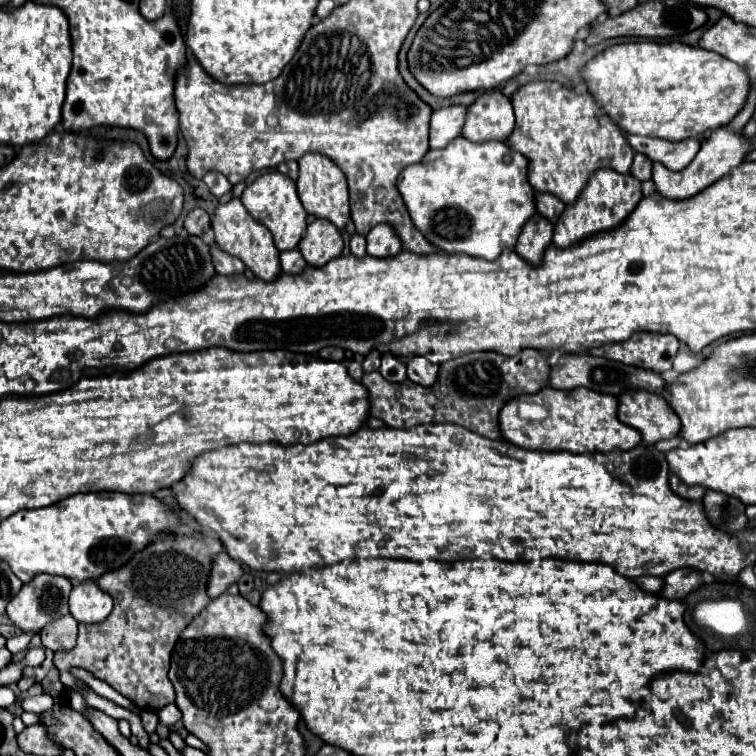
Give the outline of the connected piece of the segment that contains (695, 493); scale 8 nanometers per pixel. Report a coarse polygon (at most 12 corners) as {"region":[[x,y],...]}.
{"region":[[684,484],[672,488],[680,498],[702,500],[704,488],[684,488]]}

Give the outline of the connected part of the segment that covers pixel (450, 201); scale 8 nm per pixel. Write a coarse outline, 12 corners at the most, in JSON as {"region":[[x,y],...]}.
{"region":[[458,136],[406,166],[416,228],[496,260],[536,214],[528,160]]}

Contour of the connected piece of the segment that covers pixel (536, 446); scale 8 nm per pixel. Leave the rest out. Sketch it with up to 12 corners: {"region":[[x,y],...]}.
{"region":[[590,388],[520,396],[548,408],[500,410],[502,436],[528,450],[612,452],[642,442],[618,398]]}

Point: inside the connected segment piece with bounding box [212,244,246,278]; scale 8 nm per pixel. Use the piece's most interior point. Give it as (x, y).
(226, 265)

